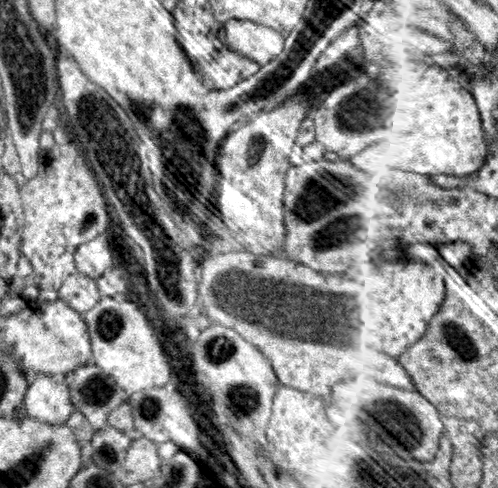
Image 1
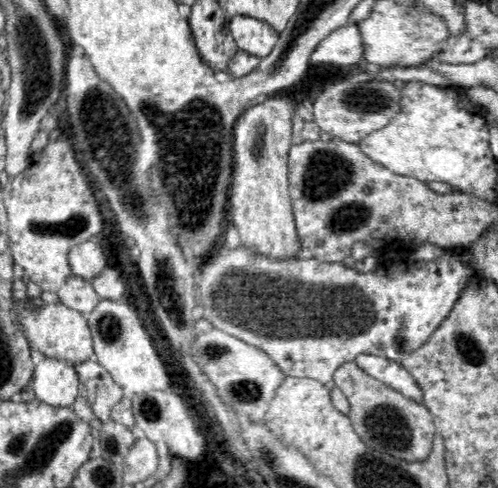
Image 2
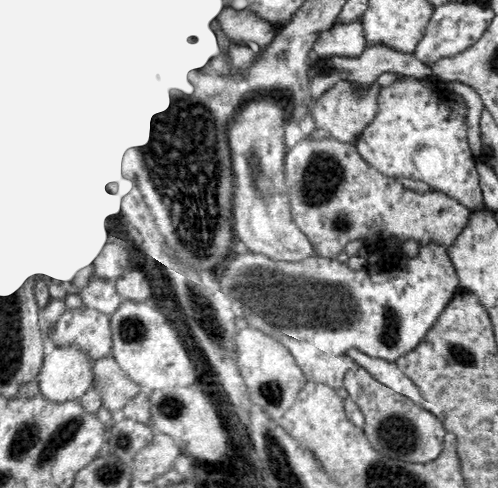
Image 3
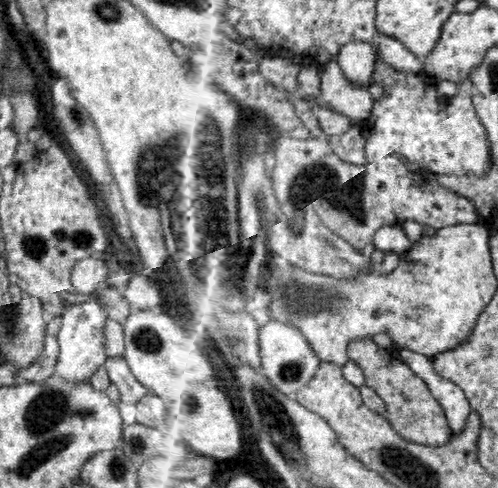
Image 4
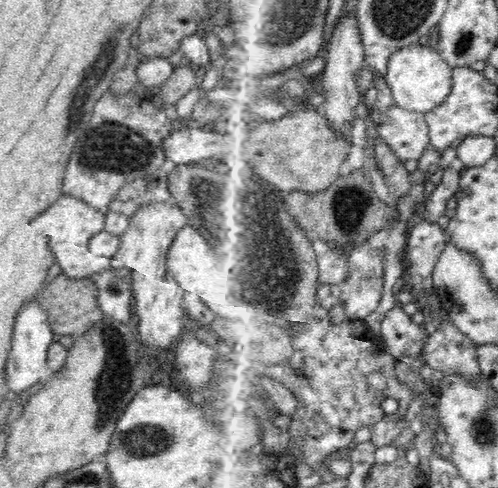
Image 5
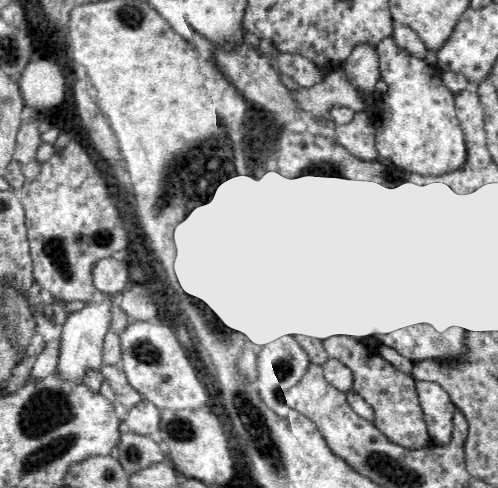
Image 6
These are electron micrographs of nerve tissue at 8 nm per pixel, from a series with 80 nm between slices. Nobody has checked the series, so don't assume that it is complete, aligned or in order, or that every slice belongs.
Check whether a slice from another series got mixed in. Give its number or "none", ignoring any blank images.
5

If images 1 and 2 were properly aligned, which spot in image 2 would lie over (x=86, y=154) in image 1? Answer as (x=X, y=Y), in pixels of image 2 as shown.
(x=77, y=149)

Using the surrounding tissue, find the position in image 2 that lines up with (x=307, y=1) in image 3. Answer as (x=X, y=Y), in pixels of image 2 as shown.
(x=304, y=14)

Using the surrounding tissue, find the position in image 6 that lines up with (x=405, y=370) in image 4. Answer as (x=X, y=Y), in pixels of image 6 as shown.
(x=387, y=372)

